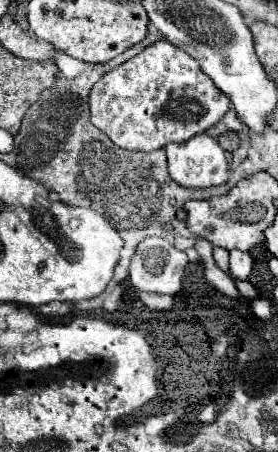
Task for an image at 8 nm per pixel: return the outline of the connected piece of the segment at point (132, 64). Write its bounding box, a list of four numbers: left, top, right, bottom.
[90,40,230,152]

